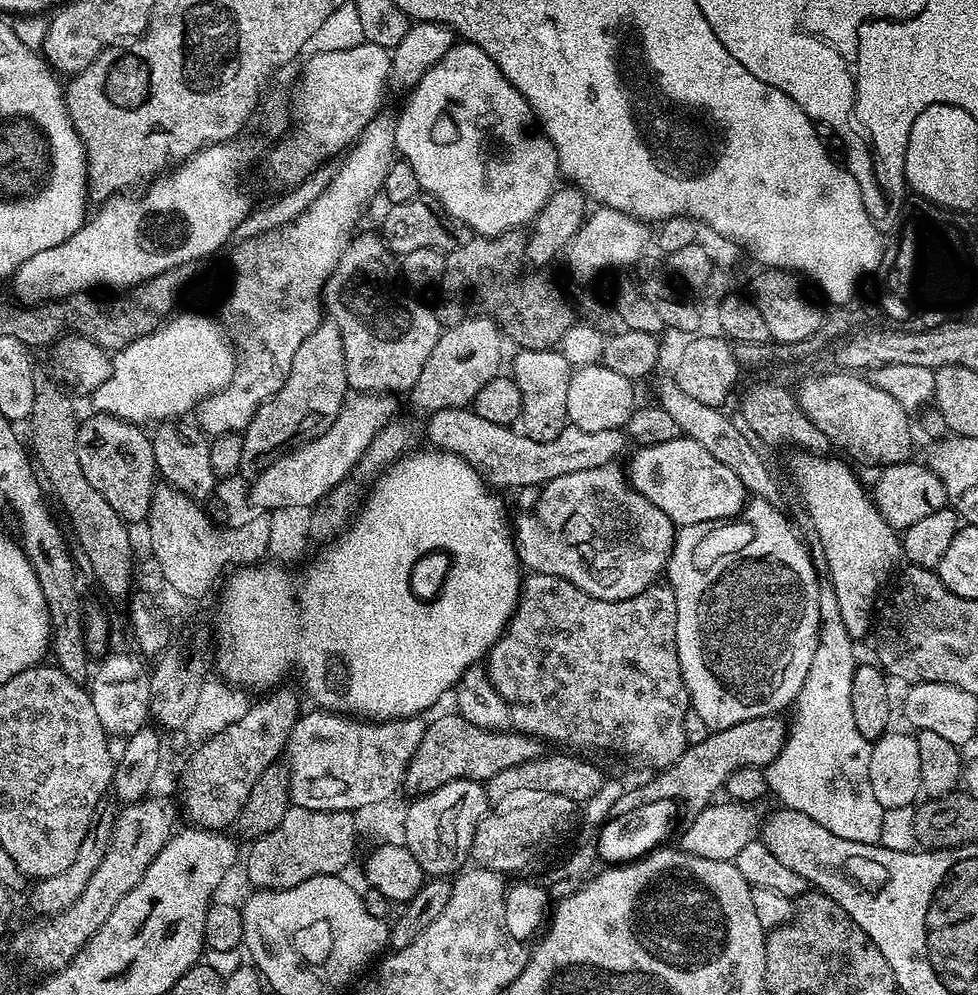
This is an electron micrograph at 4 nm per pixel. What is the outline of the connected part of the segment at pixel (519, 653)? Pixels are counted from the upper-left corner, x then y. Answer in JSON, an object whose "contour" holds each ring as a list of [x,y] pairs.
{"contour":[[[541,572],[528,574],[523,577],[520,589],[520,601],[512,611],[512,617],[498,642],[488,652],[486,657],[486,671],[494,690],[502,694],[502,702],[510,710],[512,728],[515,731],[533,736],[549,745],[565,744],[565,749],[593,748],[596,752],[613,752],[616,756],[625,756],[628,760],[637,760],[651,770],[661,770],[671,767],[678,762],[688,747],[686,730],[682,727],[686,722],[686,714],[690,711],[690,701],[686,682],[680,673],[678,662],[678,646],[676,645],[676,627],[678,626],[678,602],[674,602],[674,590],[667,582],[651,584],[642,594],[625,600],[599,600],[583,592],[571,579],[563,576],[547,576]]]}

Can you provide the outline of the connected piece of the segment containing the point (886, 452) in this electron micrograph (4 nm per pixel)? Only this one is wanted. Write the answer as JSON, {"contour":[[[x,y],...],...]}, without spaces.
{"contour":[[[835,370],[832,374],[826,374],[818,378],[808,379],[796,390],[796,397],[800,409],[807,414],[812,422],[822,431],[823,436],[835,448],[846,450],[845,455],[853,461],[859,460],[862,464],[879,467],[888,467],[891,464],[905,462],[911,457],[912,428],[910,426],[909,413],[880,387],[869,379],[858,377],[857,373],[848,370]]]}

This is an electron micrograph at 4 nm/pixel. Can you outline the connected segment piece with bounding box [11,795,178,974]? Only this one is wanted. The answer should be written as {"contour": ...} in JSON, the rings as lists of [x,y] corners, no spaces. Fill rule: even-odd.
{"contour":[[[155,796],[134,804],[124,804],[119,809],[105,857],[90,875],[81,897],[72,906],[51,918],[40,918],[42,920],[37,924],[32,924],[29,928],[22,929],[16,937],[11,937],[13,950],[18,955],[25,956],[30,967],[44,972],[40,974],[58,972],[74,959],[85,942],[104,925],[106,918],[110,918],[114,906],[118,906],[126,893],[134,890],[138,882],[142,882],[142,874],[146,874],[150,862],[158,858],[162,846],[166,846],[166,842],[174,834],[177,827],[177,805]]]}

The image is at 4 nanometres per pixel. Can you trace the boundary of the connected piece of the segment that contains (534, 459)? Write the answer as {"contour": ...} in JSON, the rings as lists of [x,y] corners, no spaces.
{"contour":[[[471,407],[440,409],[431,413],[429,420],[432,421],[428,424],[428,436],[436,443],[433,445],[470,462],[493,489],[543,486],[554,478],[562,478],[562,474],[574,474],[574,470],[594,470],[594,466],[619,461],[626,445],[626,436],[621,430],[590,433],[573,426],[564,428],[553,440],[535,440],[523,431],[515,432],[515,427],[486,422]]]}

